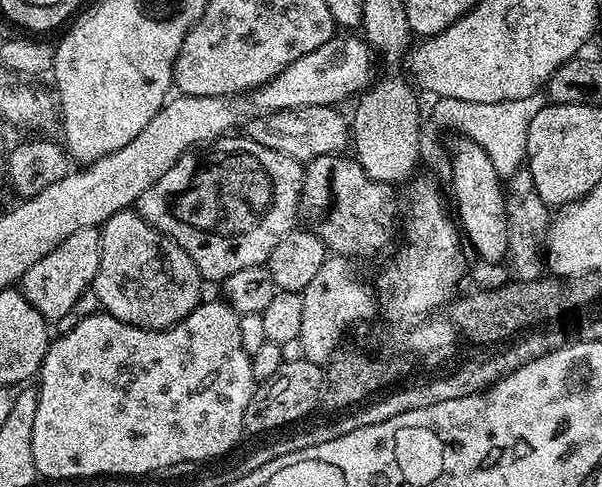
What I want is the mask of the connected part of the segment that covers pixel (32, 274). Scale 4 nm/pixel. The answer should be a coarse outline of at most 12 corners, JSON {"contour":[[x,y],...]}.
{"contour":[[99,228],[77,230],[23,275],[21,291],[49,322],[88,291]]}

